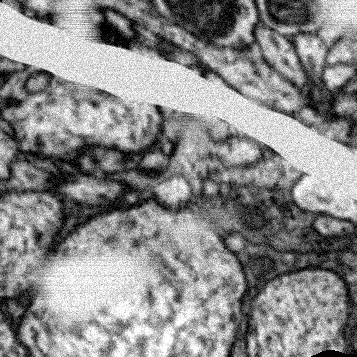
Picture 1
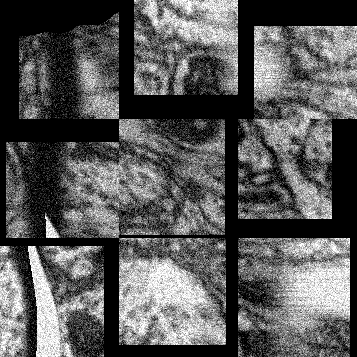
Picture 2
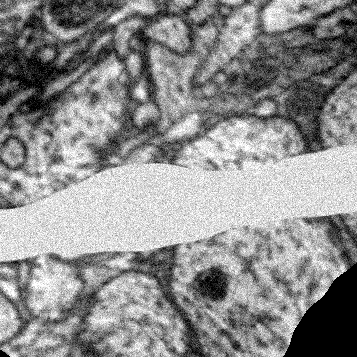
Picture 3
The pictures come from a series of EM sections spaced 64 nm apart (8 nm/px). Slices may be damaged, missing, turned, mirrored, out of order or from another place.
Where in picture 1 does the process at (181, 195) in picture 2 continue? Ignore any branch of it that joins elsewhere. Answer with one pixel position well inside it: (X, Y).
(172, 130)

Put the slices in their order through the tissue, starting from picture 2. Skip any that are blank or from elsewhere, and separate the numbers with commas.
2, 3, 1

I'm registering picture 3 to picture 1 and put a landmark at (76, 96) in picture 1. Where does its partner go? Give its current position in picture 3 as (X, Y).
(48, 133)

